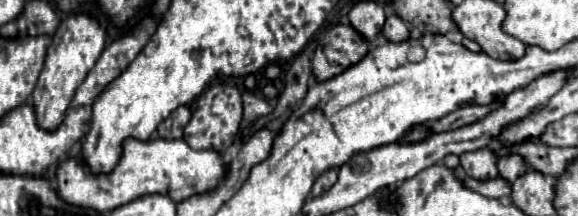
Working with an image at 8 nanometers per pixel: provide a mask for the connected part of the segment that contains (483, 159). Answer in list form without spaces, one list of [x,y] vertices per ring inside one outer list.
[[[482,148],[476,152],[466,152],[460,156],[460,166],[474,180],[492,180],[498,178],[496,156],[490,148]]]

